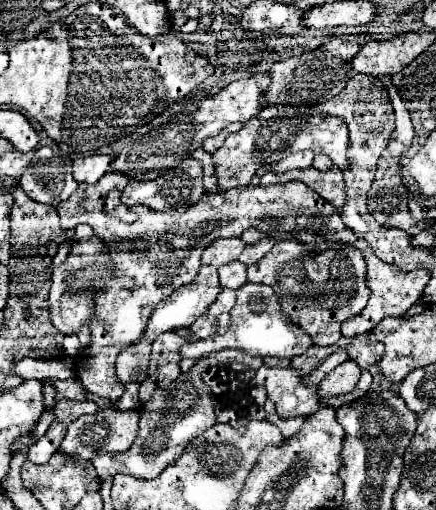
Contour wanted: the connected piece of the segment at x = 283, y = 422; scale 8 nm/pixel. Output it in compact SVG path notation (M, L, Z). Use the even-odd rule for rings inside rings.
M269 399L265 401L265 413L267 413L267 421L273 423L275 427L279 427L285 439L293 437L293 435L301 429L301 425L303 425L303 421L305 421L305 419L281 419L281 417L275 413L275 405L273 405Z

